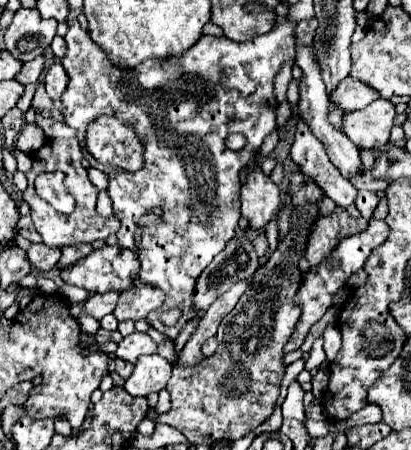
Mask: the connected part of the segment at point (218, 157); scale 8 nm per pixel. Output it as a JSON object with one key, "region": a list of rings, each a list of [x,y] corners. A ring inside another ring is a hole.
{"region":[[[281,16],[275,22],[275,28],[269,34],[257,36],[247,42],[233,42],[225,36],[203,36],[193,48],[189,48],[187,54],[171,60],[149,60],[141,64],[135,70],[121,70],[111,64],[111,60],[97,48],[97,44],[91,40],[89,32],[85,32],[81,26],[75,32],[67,32],[67,56],[63,58],[63,68],[69,74],[69,86],[63,92],[61,100],[67,106],[65,110],[65,122],[67,126],[75,128],[79,134],[79,143],[84,150],[84,157],[91,167],[103,170],[109,174],[109,196],[113,200],[113,214],[121,220],[121,228],[117,232],[119,244],[123,248],[135,250],[133,234],[137,230],[137,222],[141,216],[148,214],[150,207],[162,208],[164,220],[157,226],[145,226],[143,238],[137,244],[137,254],[141,260],[141,280],[161,288],[167,294],[167,300],[161,310],[151,312],[147,320],[163,334],[177,338],[181,328],[189,318],[195,316],[191,308],[191,290],[194,289],[197,278],[203,268],[211,263],[211,260],[221,252],[226,240],[235,236],[239,214],[239,170],[247,166],[247,162],[253,158],[253,154],[263,144],[265,136],[269,136],[275,130],[275,106],[277,98],[273,92],[273,80],[279,74],[281,66],[295,58],[295,24],[287,16]],[[99,116],[117,116],[125,124],[129,124],[135,134],[141,138],[144,153],[144,165],[139,172],[127,172],[123,168],[107,168],[99,163],[86,150],[87,128],[95,122]],[[229,132],[239,132],[247,138],[247,144],[243,150],[233,152],[225,146],[225,138]],[[171,308],[181,308],[181,318],[175,326],[165,326],[159,322],[159,314],[167,312]]]}

